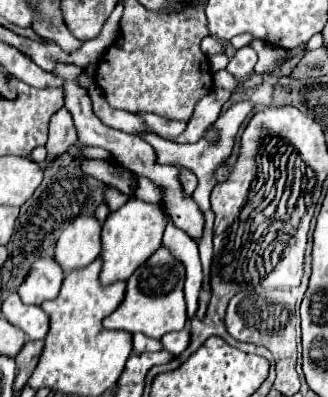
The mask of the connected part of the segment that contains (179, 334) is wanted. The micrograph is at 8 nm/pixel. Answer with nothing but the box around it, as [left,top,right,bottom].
[161,329,189,355]

